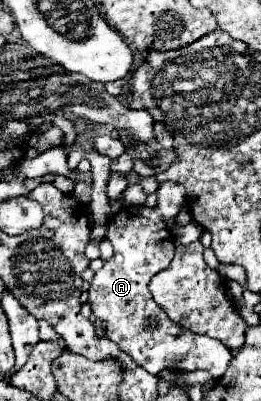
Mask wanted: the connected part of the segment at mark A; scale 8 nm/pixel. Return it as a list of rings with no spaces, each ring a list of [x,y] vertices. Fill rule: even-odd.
[[[164,181],[158,189],[156,209],[150,209],[146,205],[122,207],[110,219],[106,239],[114,247],[114,257],[108,259],[104,267],[96,271],[94,279],[90,281],[92,287],[88,291],[88,303],[94,319],[104,323],[106,337],[114,341],[122,351],[126,351],[148,373],[158,375],[162,369],[170,371],[206,369],[216,379],[220,379],[220,375],[224,375],[232,359],[230,349],[218,339],[186,331],[178,323],[170,321],[168,315],[162,311],[162,307],[156,305],[156,301],[152,299],[152,293],[148,291],[150,279],[158,271],[166,269],[174,257],[174,239],[162,219],[178,215],[184,203],[186,203],[184,187],[174,181]],[[150,319],[156,321],[158,327],[150,329],[148,327]]]

